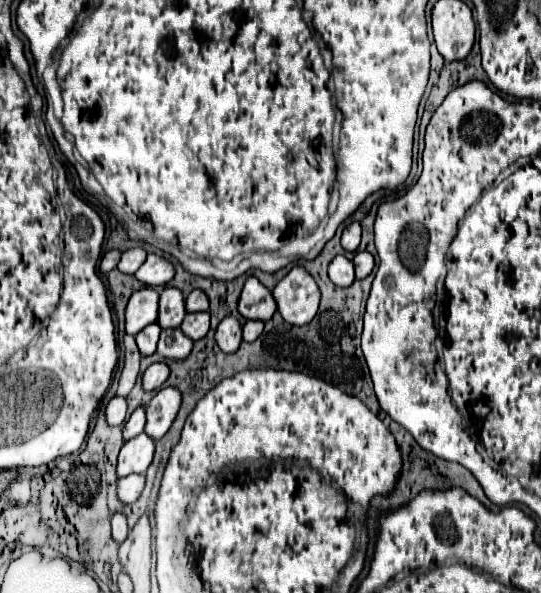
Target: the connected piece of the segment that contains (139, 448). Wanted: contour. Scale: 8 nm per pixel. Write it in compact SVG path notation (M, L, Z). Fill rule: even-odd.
M144 432L130 442L126 442L120 450L118 464L116 464L116 476L128 476L128 474L144 474L150 466L154 456L154 440L146 436Z

